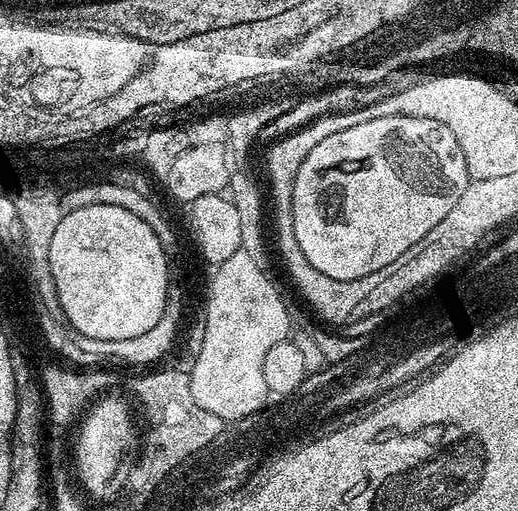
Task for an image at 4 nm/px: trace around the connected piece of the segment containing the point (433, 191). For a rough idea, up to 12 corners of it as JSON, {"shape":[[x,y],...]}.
{"shape":[[371,118],[299,166],[327,278],[407,254],[471,177],[443,122]]}

